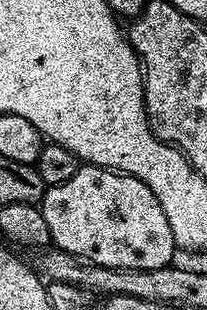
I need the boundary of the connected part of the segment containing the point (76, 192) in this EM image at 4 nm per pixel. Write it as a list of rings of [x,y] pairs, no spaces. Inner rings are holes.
[[[80,164],[77,175],[73,175],[73,179],[69,179],[60,185],[46,186],[41,208],[45,215],[45,224],[49,226],[51,245],[56,249],[64,249],[65,252],[72,253],[74,257],[93,265],[113,267],[114,269],[156,269],[172,264],[174,257],[171,256],[177,253],[177,242],[173,239],[173,231],[169,231],[169,219],[165,219],[165,211],[161,211],[161,203],[157,203],[153,191],[149,191],[149,187],[145,187],[145,183],[141,183],[127,173],[117,173],[113,169],[102,169],[100,165]]]

